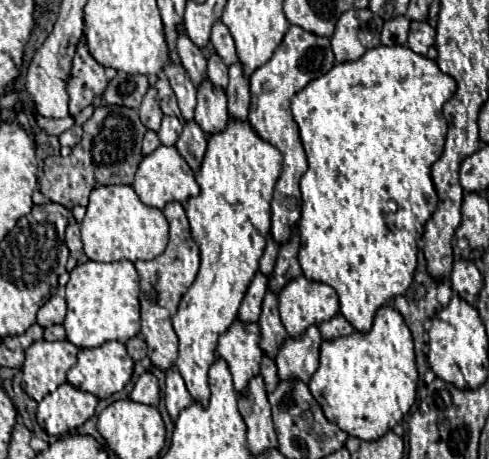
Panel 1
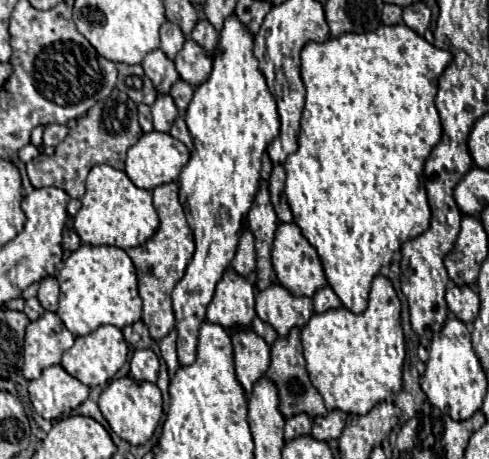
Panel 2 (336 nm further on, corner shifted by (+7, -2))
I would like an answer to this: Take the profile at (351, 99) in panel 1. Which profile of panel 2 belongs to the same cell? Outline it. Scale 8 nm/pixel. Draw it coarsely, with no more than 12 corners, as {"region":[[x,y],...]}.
{"region":[[404,22],[302,48],[284,194],[360,314],[430,224],[452,54]]}

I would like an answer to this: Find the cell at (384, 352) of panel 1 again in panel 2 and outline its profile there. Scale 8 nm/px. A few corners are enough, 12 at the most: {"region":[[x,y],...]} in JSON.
{"region":[[392,282],[364,312],[302,328],[328,410],[368,414],[402,390],[404,334]]}

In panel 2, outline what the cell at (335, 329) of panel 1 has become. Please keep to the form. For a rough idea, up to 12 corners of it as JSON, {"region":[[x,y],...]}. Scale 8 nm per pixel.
{"region":[[330,286],[316,290],[314,310],[326,312],[342,306]]}

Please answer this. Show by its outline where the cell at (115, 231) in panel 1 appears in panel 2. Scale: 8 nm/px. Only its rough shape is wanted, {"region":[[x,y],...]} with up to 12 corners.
{"region":[[94,166],[74,228],[82,244],[140,246],[158,228],[152,192]]}

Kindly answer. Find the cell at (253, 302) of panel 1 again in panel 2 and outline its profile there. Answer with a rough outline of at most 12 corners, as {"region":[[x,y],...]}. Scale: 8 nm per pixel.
{"region":[[246,226],[232,268],[250,276],[256,270],[254,234]]}

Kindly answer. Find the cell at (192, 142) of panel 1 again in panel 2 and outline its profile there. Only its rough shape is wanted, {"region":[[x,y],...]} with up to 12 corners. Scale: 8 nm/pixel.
{"region":[[180,80],[172,84],[170,96],[180,112],[188,108],[194,86]]}

